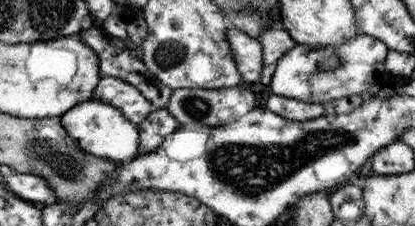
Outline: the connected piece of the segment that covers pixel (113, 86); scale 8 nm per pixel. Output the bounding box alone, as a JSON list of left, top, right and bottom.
[92,76,151,126]

